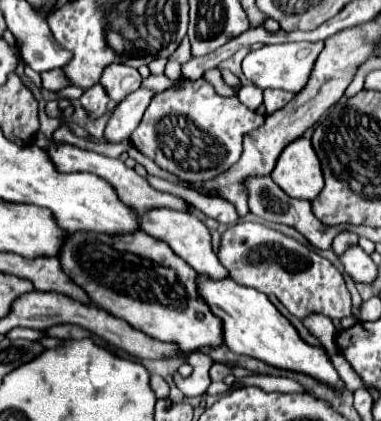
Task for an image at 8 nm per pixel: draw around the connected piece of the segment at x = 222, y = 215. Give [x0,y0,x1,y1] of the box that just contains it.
[146,174,239,225]

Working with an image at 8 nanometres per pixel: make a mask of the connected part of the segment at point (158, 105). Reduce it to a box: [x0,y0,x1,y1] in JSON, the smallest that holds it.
[131,79,265,181]

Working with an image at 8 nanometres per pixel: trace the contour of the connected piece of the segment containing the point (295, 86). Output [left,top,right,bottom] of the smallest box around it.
[243,41,323,93]

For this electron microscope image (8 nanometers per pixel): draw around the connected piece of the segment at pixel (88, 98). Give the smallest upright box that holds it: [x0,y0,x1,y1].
[79,83,117,119]

